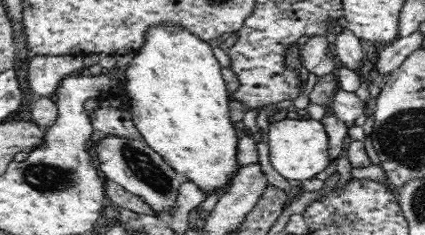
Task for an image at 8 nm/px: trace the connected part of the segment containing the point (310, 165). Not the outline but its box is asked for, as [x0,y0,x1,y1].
[266,115,330,182]

